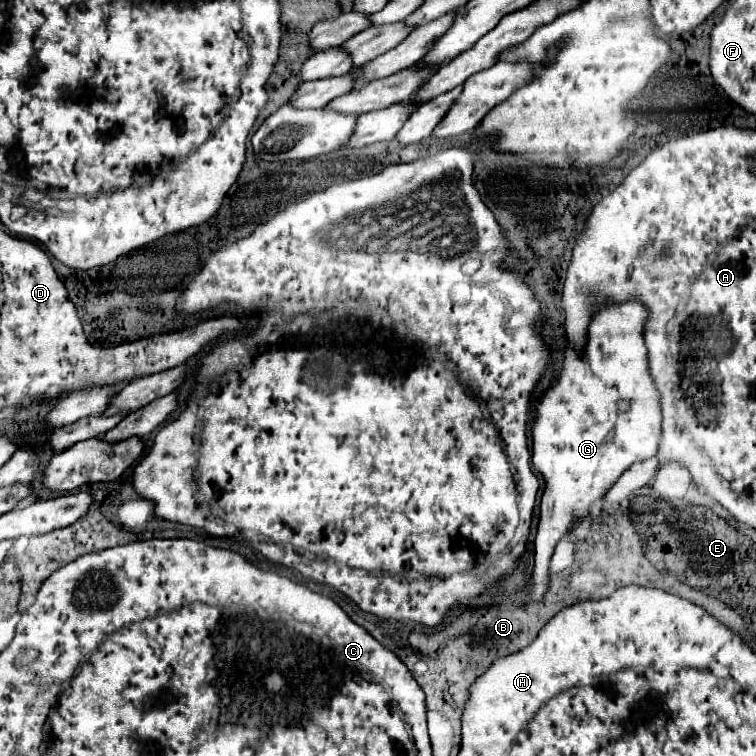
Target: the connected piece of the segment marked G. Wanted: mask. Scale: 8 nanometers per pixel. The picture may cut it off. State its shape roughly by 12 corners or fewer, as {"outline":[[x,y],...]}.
{"outline":[[639,300],[601,306],[537,404],[529,602],[557,542],[657,452]]}

